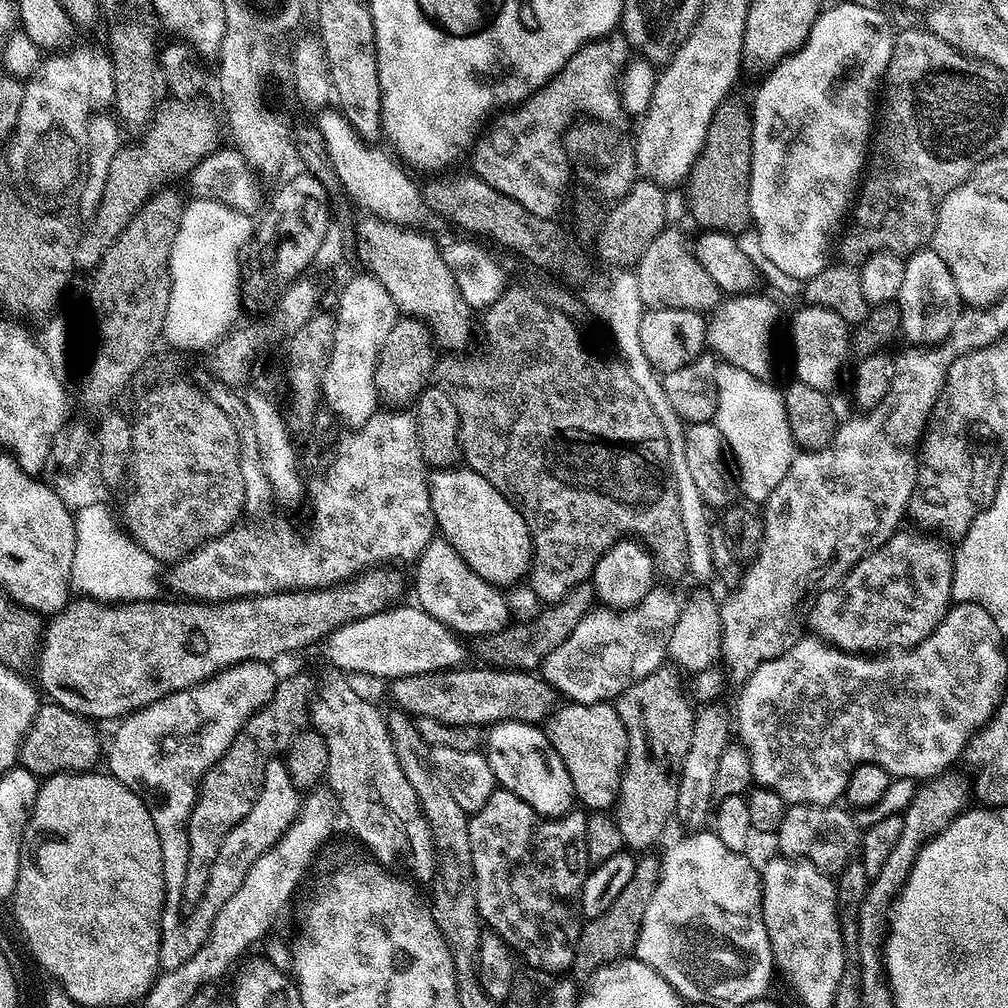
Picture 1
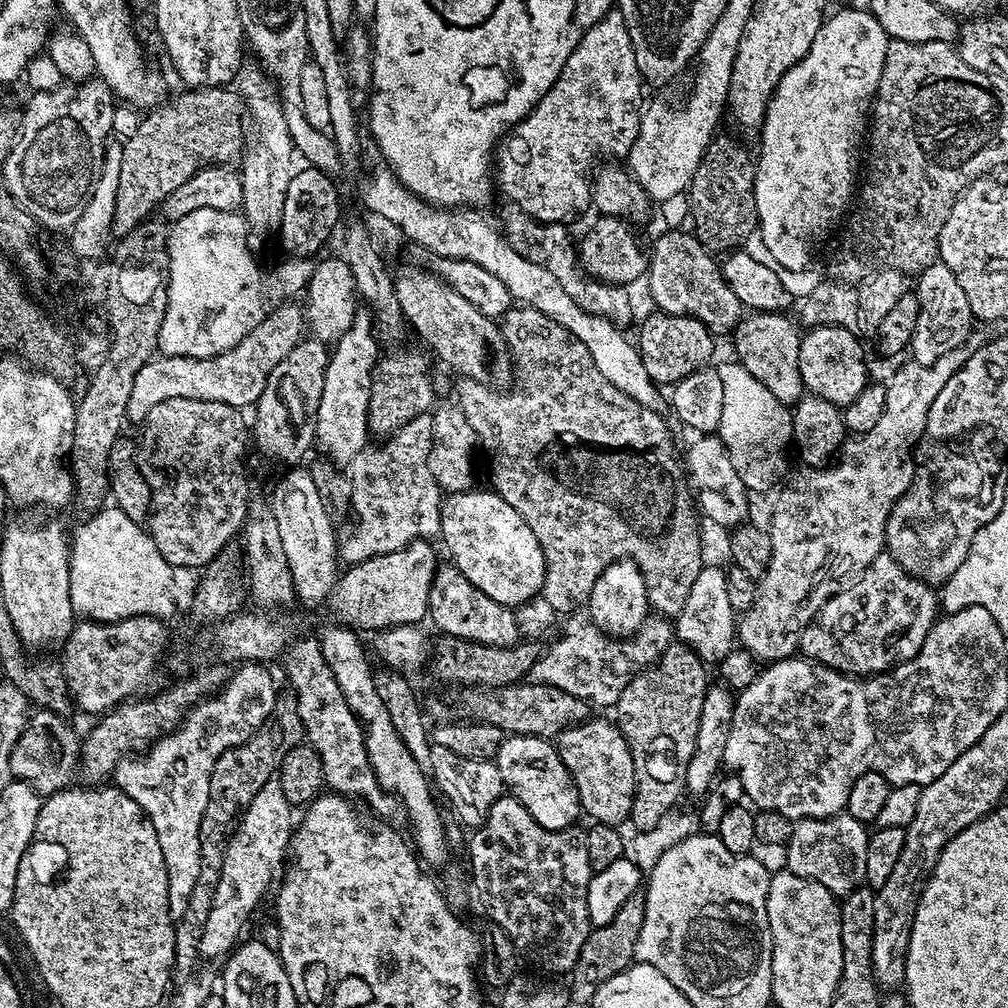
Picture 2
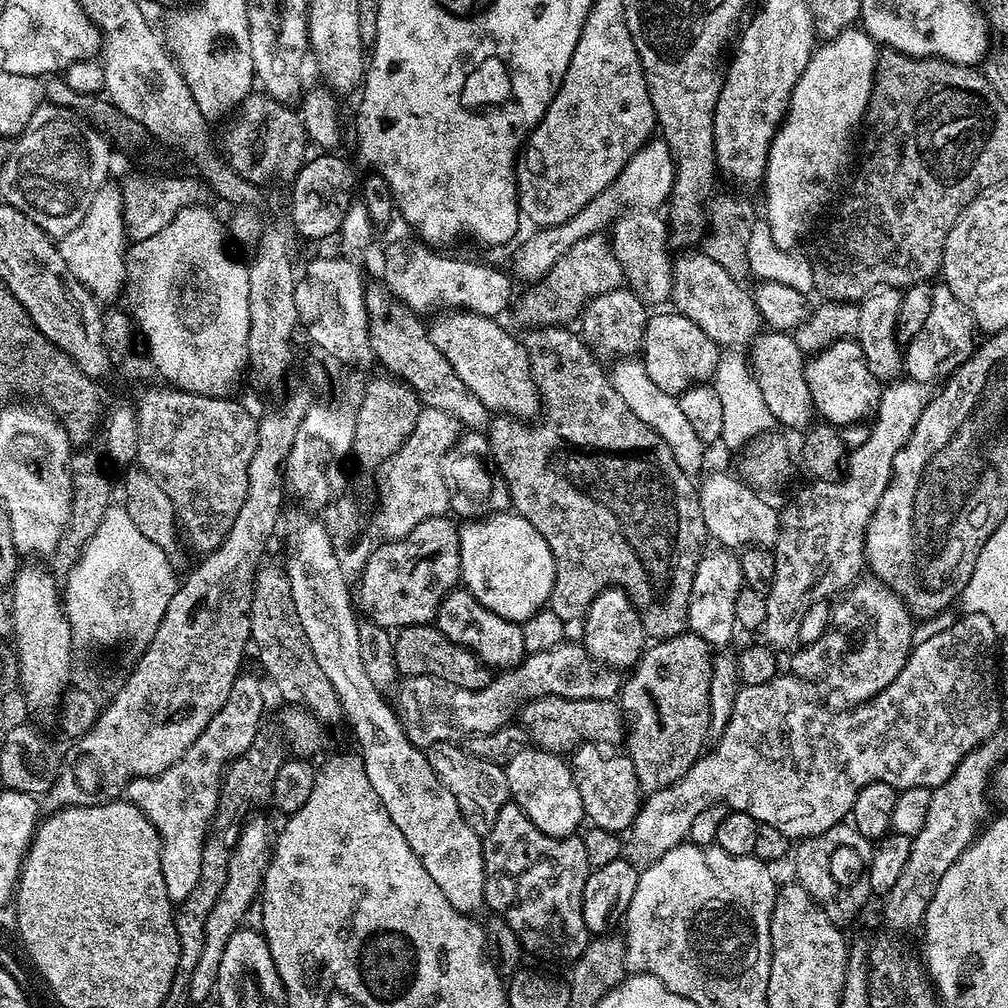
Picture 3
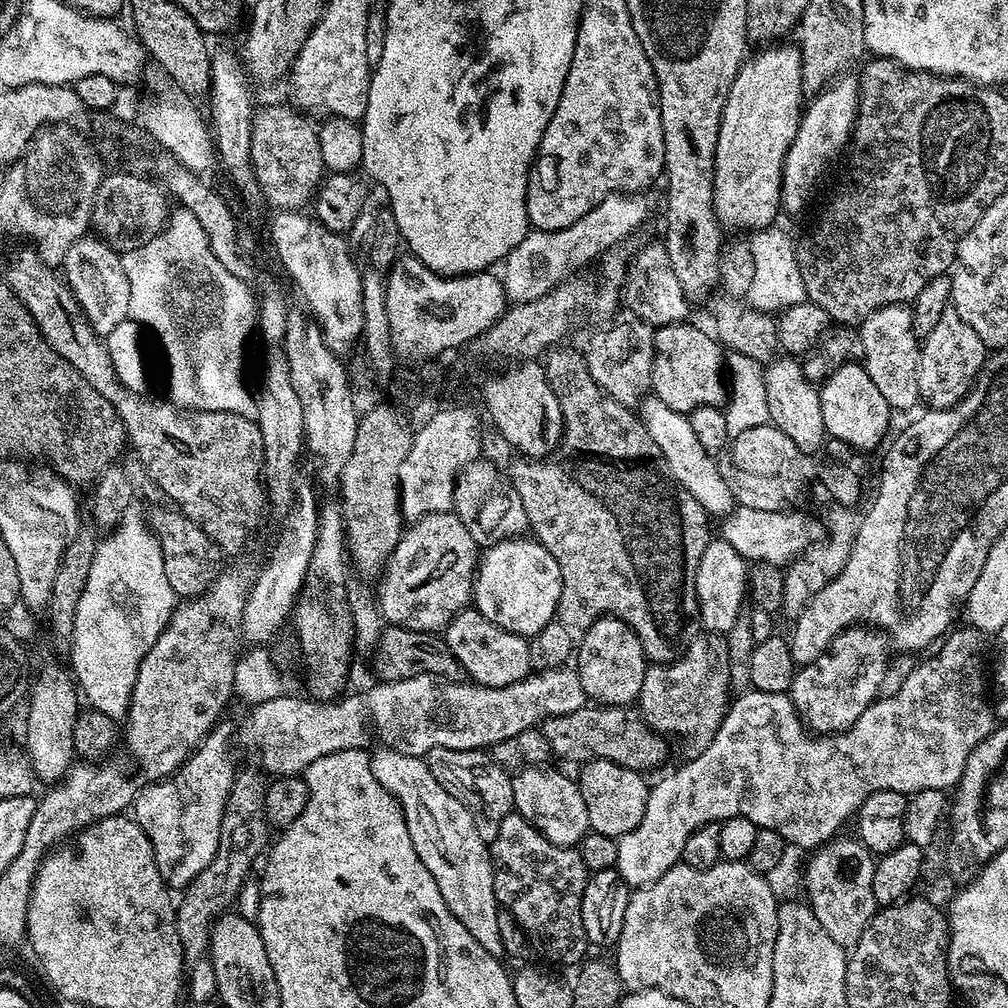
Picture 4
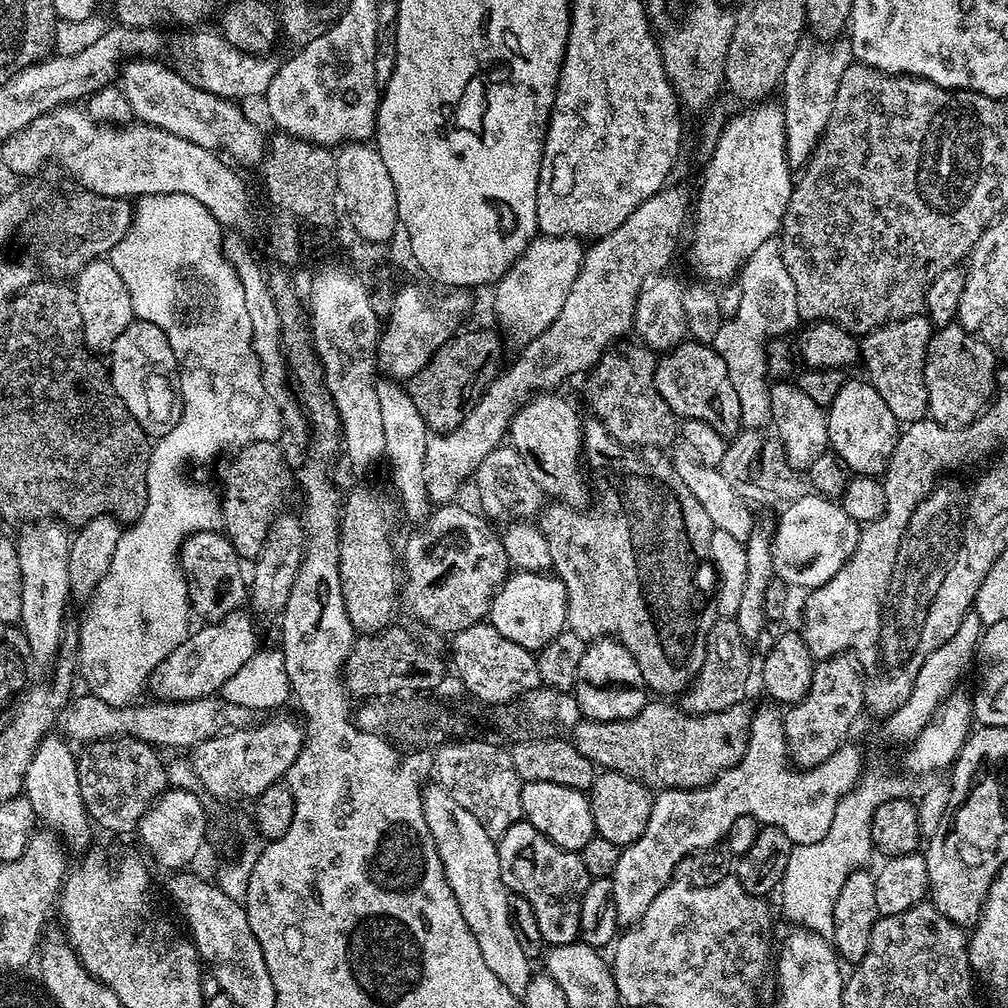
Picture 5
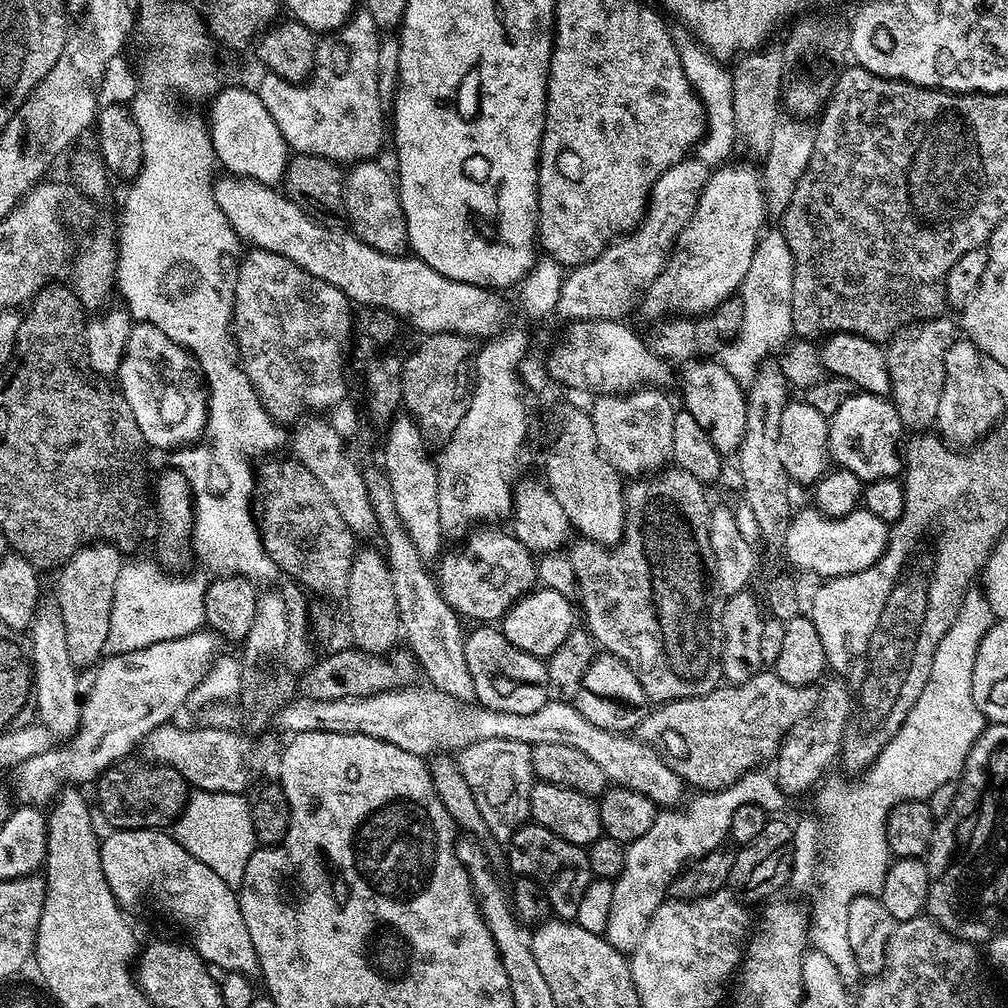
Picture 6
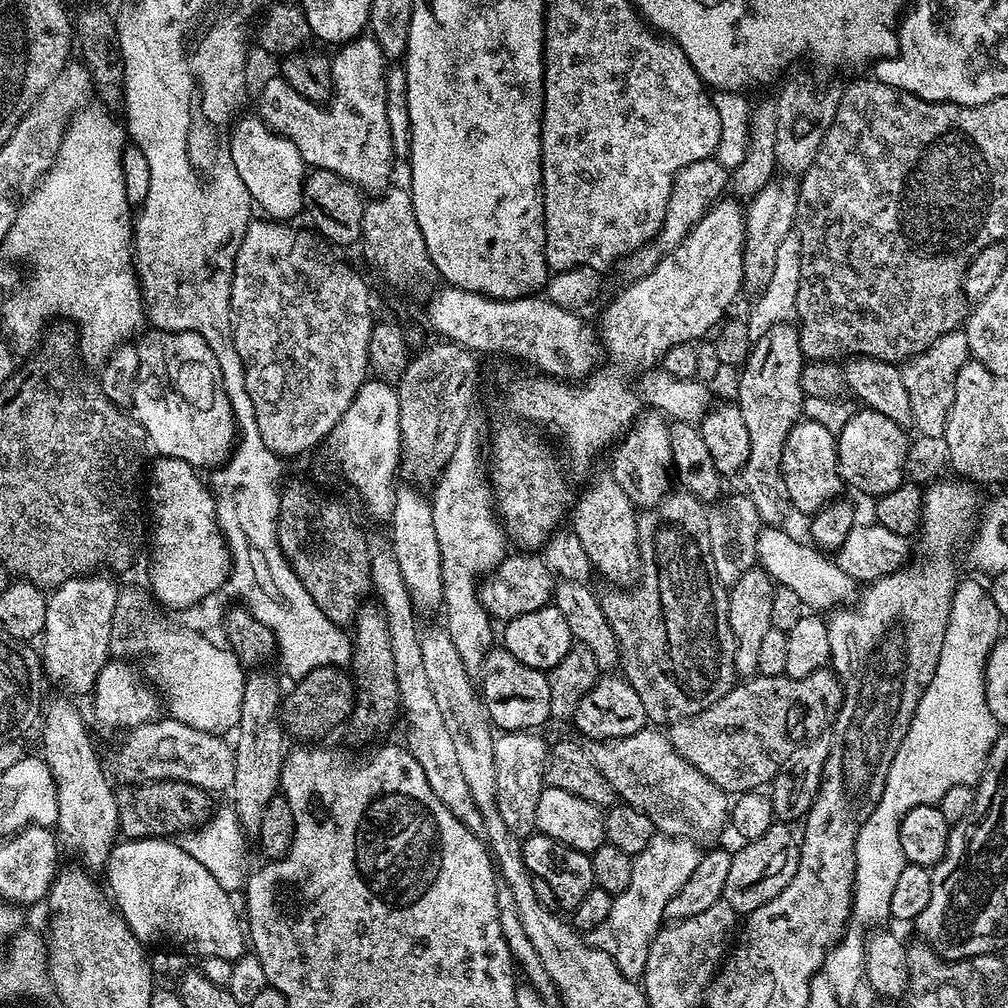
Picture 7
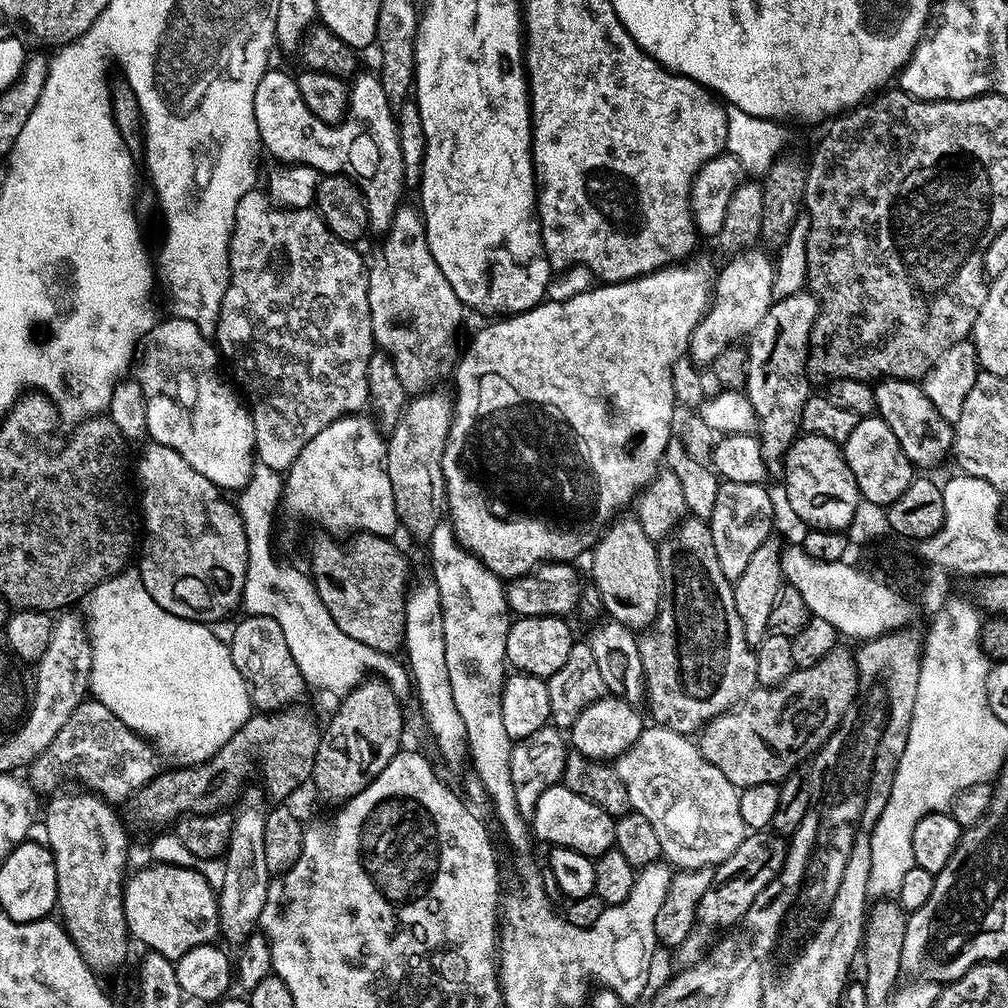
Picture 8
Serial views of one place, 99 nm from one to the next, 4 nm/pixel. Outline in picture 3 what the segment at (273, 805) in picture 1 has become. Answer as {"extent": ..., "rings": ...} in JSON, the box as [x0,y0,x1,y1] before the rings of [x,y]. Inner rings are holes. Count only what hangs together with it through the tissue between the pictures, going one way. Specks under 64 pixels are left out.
{"extent":[188,818,270,1005],"rings":[[[256,818],[249,819],[248,823],[243,825],[234,851],[228,857],[228,881],[208,919],[210,939],[208,945],[202,950],[202,958],[198,958],[194,978],[190,978],[190,994],[188,998],[193,1005],[202,1003],[208,995],[211,997],[215,993],[218,962],[222,958],[224,944],[228,941],[228,932],[224,930],[233,927],[232,916],[236,919],[236,922],[243,921],[247,907],[261,895],[264,872],[268,869],[269,856],[270,836],[268,840],[267,826],[262,821],[256,820]],[[220,928],[224,928],[222,932],[220,932]]]}

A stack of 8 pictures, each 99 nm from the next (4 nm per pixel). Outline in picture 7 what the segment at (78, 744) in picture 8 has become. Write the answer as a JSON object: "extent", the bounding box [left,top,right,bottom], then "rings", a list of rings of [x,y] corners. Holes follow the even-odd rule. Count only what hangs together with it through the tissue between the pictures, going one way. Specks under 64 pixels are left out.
{"extent":[116,718,234,794],"rings":[[[157,718],[127,733],[128,741],[116,756],[116,768],[122,781],[142,785],[149,781],[181,780],[209,794],[227,793],[234,782],[233,745],[219,735],[194,730],[171,718]],[[164,719],[164,720],[163,720]]]}

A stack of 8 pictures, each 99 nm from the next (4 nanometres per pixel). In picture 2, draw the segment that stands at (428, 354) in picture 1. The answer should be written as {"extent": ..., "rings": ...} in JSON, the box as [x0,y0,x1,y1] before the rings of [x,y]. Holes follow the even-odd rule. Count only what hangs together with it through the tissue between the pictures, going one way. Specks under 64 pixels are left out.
{"extent":[368,348,433,438],"rings":[[[394,348],[387,351],[390,353],[386,356],[381,355],[371,371],[368,430],[373,437],[380,436],[376,438],[392,436],[403,424],[408,424],[433,407],[432,384],[425,356],[416,350],[402,348]]]}

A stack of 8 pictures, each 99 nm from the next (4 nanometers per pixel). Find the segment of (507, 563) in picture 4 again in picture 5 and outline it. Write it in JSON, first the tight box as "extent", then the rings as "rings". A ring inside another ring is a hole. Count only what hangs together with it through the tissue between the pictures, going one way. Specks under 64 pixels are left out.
{"extent":[486,571,568,650],"rings":[[[513,571],[493,594],[486,620],[502,638],[510,638],[510,642],[518,642],[518,646],[529,650],[538,650],[546,646],[550,638],[565,631],[568,623],[566,586],[555,574]]]}

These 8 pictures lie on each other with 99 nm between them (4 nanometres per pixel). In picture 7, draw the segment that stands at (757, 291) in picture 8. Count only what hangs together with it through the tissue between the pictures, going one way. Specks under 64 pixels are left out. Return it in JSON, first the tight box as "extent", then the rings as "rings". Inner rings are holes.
{"extent":[744,174,800,286],"rings":[[[784,174],[773,178],[756,197],[747,201],[744,213],[744,284],[764,286],[772,277],[778,248],[787,236],[793,235],[796,207],[800,193],[797,181]]]}

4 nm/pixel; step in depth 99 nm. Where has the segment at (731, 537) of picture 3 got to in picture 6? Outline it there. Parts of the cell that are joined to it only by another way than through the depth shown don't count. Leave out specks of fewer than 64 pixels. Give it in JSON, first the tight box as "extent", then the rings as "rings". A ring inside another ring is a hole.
{"extent":[782,506,889,578],"rings":[[[808,506],[788,521],[782,547],[785,558],[800,572],[813,572],[819,578],[849,576],[878,563],[888,544],[889,531],[889,525],[874,518],[863,506],[838,519],[827,519],[815,507]]]}

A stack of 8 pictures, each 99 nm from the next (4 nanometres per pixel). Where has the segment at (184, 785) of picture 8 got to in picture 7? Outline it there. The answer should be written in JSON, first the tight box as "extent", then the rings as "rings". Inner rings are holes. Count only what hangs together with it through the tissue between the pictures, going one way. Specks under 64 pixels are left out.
{"extent":[280,667,356,742],"rings":[[[343,667],[312,668],[308,676],[295,681],[293,688],[283,693],[280,706],[280,722],[289,737],[296,742],[320,742],[343,720],[351,717],[356,703],[356,686],[353,677]],[[345,672],[345,673],[344,673]],[[312,740],[312,741],[308,741]]]}

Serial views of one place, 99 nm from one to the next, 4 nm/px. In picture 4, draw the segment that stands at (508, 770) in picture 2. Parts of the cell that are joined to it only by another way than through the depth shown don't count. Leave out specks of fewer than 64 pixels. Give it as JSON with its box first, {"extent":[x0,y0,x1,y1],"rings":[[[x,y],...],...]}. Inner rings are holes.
{"extent":[512,766,590,848],"rings":[[[525,766],[512,776],[512,807],[515,815],[534,826],[550,842],[563,848],[579,845],[590,830],[586,802],[582,802],[580,785],[553,766]]]}

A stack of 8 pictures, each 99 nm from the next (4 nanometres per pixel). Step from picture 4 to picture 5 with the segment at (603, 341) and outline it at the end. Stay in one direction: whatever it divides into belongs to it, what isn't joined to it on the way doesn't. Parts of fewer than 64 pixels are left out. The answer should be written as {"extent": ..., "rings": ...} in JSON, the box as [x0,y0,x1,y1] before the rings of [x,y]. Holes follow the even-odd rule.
{"extent":[586,342,678,448],"rings":[[[643,342],[635,343],[617,343],[600,355],[600,361],[586,376],[588,379],[588,400],[592,403],[593,414],[600,419],[597,421],[602,422],[602,427],[620,444],[627,444],[634,448],[664,446],[664,443],[677,431],[678,417],[670,410],[670,406],[666,406],[666,398],[662,398],[662,394],[654,382],[657,353],[649,349]]]}

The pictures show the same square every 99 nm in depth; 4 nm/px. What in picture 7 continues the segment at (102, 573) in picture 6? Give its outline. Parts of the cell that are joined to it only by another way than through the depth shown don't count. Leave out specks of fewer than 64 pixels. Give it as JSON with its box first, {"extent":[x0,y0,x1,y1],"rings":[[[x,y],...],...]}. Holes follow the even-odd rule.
{"extent":[40,574,120,694],"rings":[[[106,574],[76,577],[60,584],[48,596],[46,622],[40,636],[41,664],[47,679],[57,678],[74,694],[91,693],[98,674],[110,660],[113,614],[120,593],[110,579]]]}

